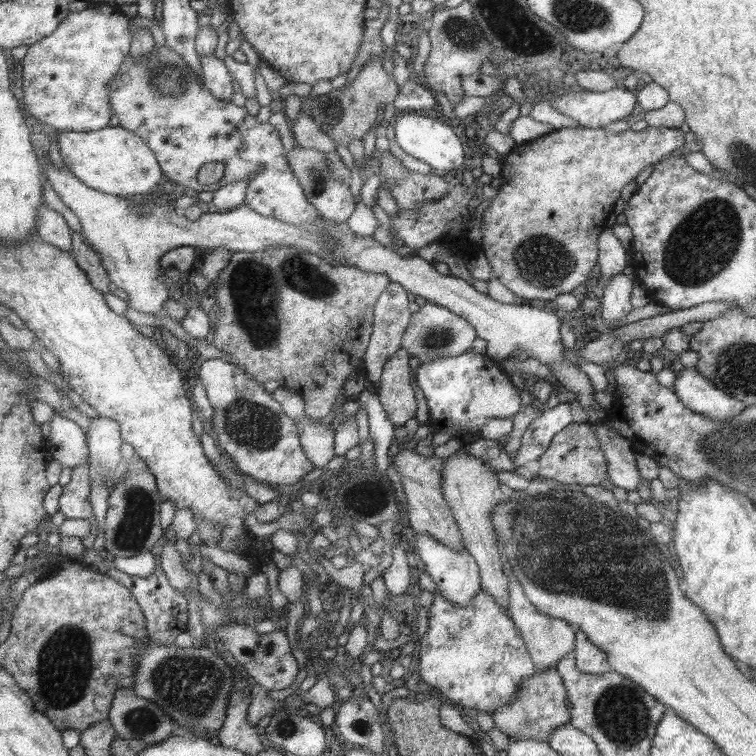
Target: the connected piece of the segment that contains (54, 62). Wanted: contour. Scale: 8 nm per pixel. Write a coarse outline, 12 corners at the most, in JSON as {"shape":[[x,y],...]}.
{"shape":[[96,2],[28,46],[23,102],[41,125],[107,127],[130,49]]}

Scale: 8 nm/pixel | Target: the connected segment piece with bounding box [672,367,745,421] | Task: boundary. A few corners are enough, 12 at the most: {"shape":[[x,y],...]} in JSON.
{"shape":[[692,367],[672,390],[690,411],[718,421],[745,408]]}

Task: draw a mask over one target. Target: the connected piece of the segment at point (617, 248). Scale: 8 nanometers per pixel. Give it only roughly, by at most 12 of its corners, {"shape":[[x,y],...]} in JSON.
{"shape":[[610,230],[597,239],[603,280],[623,272],[626,251]]}

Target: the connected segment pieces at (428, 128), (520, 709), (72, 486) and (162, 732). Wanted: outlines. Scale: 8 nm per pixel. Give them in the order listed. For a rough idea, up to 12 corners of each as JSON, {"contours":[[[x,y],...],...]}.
{"contours":[[[413,110],[395,119],[396,145],[435,173],[461,168],[449,126]],[[554,668],[519,683],[491,715],[508,738],[548,742],[571,722]],[[88,464],[71,469],[58,510],[66,519],[93,522]],[[127,688],[108,720],[116,738],[147,745],[175,728],[157,704]]]}

